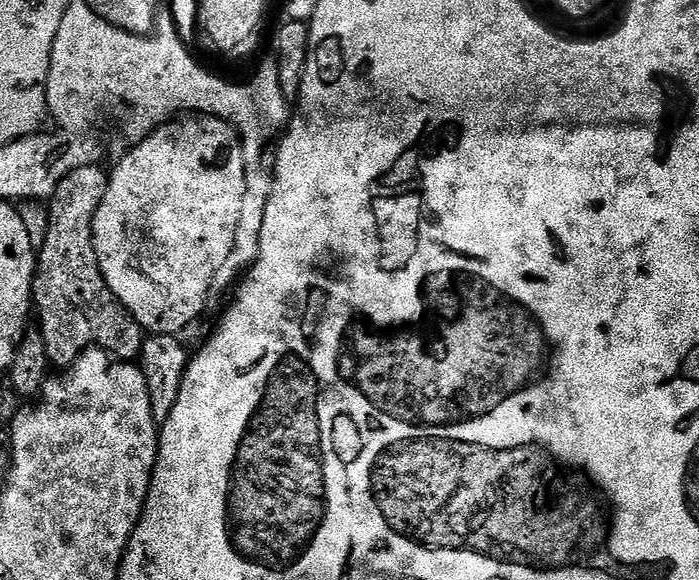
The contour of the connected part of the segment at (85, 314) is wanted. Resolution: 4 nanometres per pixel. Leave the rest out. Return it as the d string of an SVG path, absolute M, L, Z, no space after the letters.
M103 167L76 168L54 190L47 205L49 212L49 229L46 230L45 245L38 251L36 261L36 281L32 287L32 303L35 315L40 315L38 330L46 342L46 354L49 365L67 370L72 367L88 348L103 348L112 353L117 360L135 361L139 357L146 339L146 333L140 323L133 318L118 302L118 298L108 288L106 278L100 269L100 263L94 250L92 223L94 214L98 214L98 206L102 206L102 198L106 198L106 186L109 173L103 172Z

